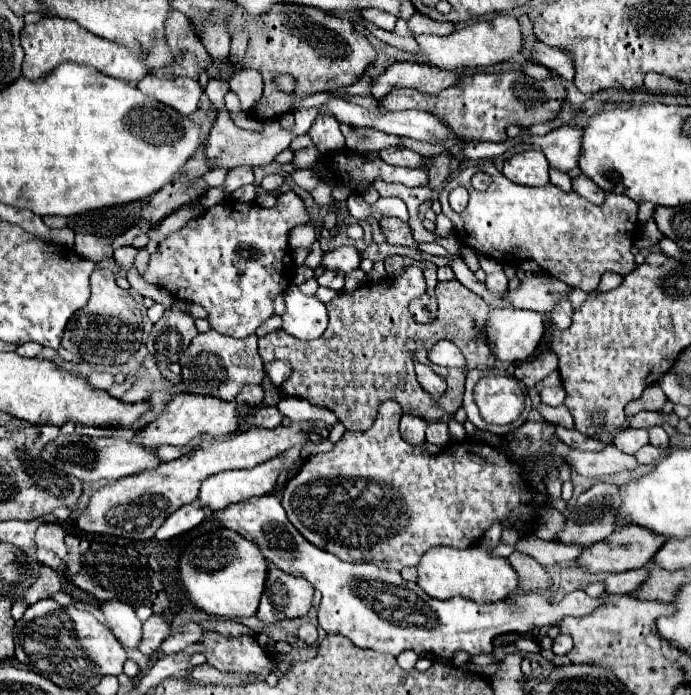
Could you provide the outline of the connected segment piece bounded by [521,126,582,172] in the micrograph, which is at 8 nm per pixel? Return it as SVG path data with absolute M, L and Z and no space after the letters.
M560 126L544 136L522 136L522 142L526 144L540 144L546 160L550 162L550 168L556 168L560 172L570 172L580 154L580 128L572 126Z

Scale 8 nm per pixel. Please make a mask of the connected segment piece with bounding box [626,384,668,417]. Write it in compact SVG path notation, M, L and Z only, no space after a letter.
M650 384L642 396L638 400L634 400L632 404L628 404L626 408L626 416L634 416L640 410L662 410L662 406L668 402L666 394L662 392L662 388L658 384Z

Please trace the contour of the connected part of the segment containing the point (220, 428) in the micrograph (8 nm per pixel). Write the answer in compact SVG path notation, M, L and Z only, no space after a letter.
M246 384L246 388L240 390L240 394L234 400L220 400L212 396L196 396L188 392L178 392L166 406L166 410L158 416L158 420L150 422L146 428L140 430L142 446L156 450L162 444L174 444L174 446L186 446L194 436L208 434L208 436L226 436L238 430L240 424L240 412L238 406L258 406L264 400L264 392L260 386Z

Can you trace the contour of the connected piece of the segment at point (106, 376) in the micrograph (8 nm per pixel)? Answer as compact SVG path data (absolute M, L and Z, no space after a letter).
M90 372L84 376L84 380L98 390L108 390L114 384L114 376L110 372Z

